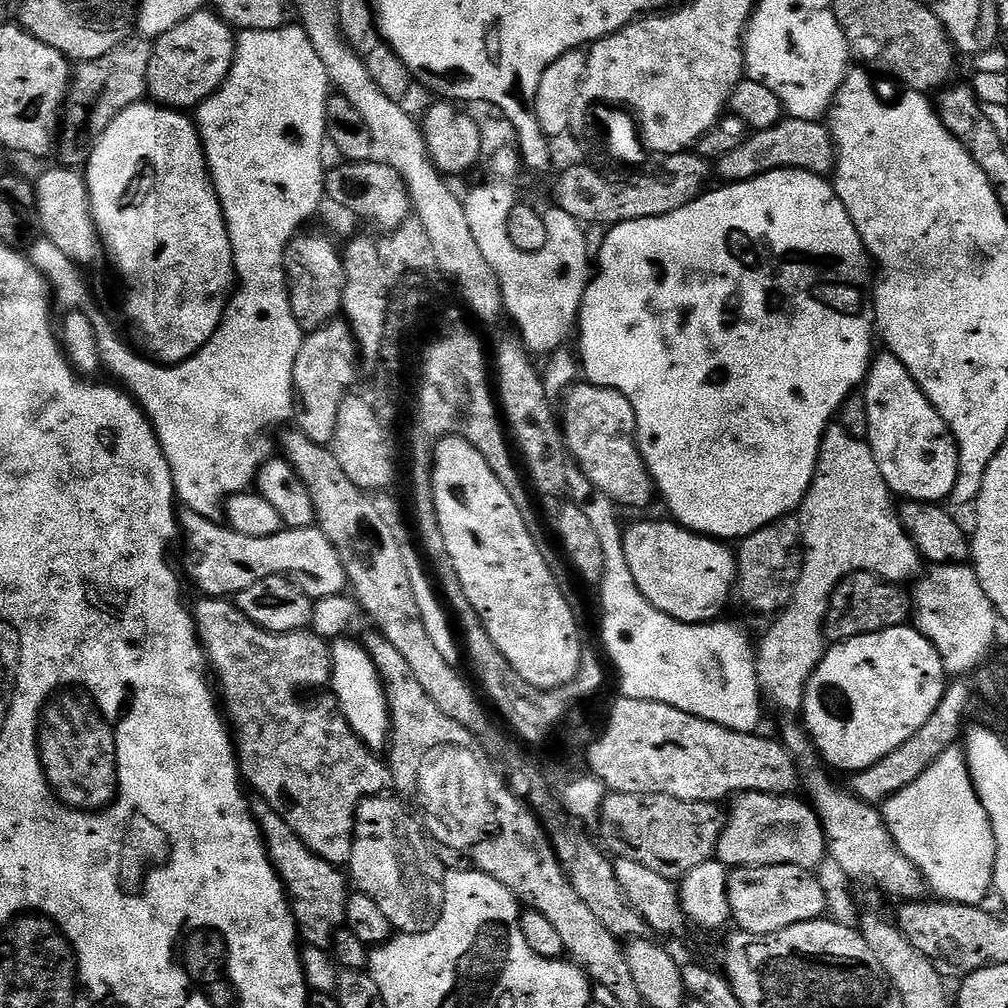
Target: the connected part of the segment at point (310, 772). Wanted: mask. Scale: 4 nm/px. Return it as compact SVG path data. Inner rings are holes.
M200 598L196 608L194 604L194 619L196 621L196 635L200 637L200 644L204 647L207 667L211 671L212 668L216 671L217 681L215 680L215 683L218 685L218 696L222 701L223 715L234 733L236 759L240 761L240 775L243 783L251 791L253 788L256 791L255 795L259 799L266 801L284 819L286 826L290 826L290 830L294 830L294 834L298 834L302 838L302 842L306 842L306 846L315 856L337 866L347 866L352 857L352 847L354 846L354 834L352 831L356 829L356 811L358 806L366 797L379 796L387 793L393 787L392 770L377 753L373 752L371 748L367 748L360 741L358 734L354 734L354 730L340 713L335 699L316 700L313 704L307 704L306 701L300 700L300 695L307 688L327 689L332 683L332 649L329 641L325 640L323 636L316 635L311 630L298 632L262 630L254 622L250 622L250 618L246 618L246 614L239 612L235 603L228 598Z

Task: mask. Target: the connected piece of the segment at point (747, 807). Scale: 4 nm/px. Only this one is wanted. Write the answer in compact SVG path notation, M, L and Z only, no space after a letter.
M765 792L739 793L731 801L732 809L727 809L715 859L732 870L783 864L819 869L819 864L826 860L828 850L823 827L812 805L796 798L792 794L771 796Z

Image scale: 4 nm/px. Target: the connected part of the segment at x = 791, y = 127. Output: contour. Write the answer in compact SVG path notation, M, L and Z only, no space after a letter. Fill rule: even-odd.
M785 118L770 126L770 130L748 134L740 146L715 161L714 172L724 179L721 181L741 184L743 180L753 180L779 168L793 168L828 178L835 167L836 144L821 121Z

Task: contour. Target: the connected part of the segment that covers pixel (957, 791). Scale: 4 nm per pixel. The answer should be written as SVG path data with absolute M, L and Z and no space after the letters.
M957 746L946 750L928 770L910 786L884 801L882 813L886 827L898 850L919 868L924 883L937 897L953 904L983 905L993 891L992 875L995 866L995 836L990 818L979 801L971 782L965 749Z

